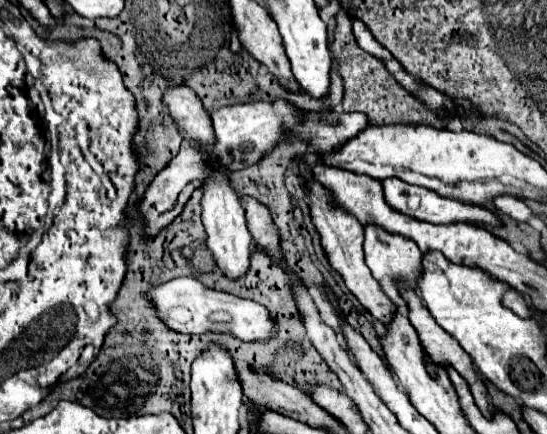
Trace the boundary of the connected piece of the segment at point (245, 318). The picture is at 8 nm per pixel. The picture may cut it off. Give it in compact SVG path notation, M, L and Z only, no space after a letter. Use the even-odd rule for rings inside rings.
M175 278L161 286L153 286L145 292L145 300L153 306L157 318L169 330L175 330L181 334L223 332L223 334L231 334L243 342L269 340L277 334L275 320L265 306L261 306L253 300L243 300L243 298L237 298L237 296L231 296L225 292L211 290L195 278Z

